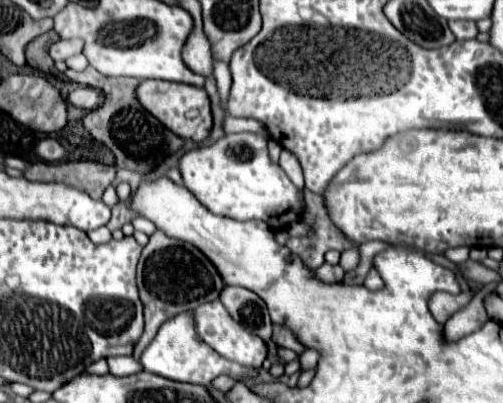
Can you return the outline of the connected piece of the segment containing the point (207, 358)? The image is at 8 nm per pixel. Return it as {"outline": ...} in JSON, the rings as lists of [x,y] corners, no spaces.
{"outline":[[[177,314],[177,318],[167,320],[159,328],[153,342],[145,348],[139,362],[141,362],[143,370],[147,370],[151,374],[157,374],[157,376],[163,376],[163,378],[169,378],[175,382],[191,382],[191,384],[203,384],[203,386],[207,386],[219,374],[227,374],[235,380],[241,380],[241,378],[253,374],[251,368],[243,368],[243,366],[237,366],[235,362],[221,358],[213,348],[209,348],[205,342],[201,342],[193,330],[193,314]]]}

